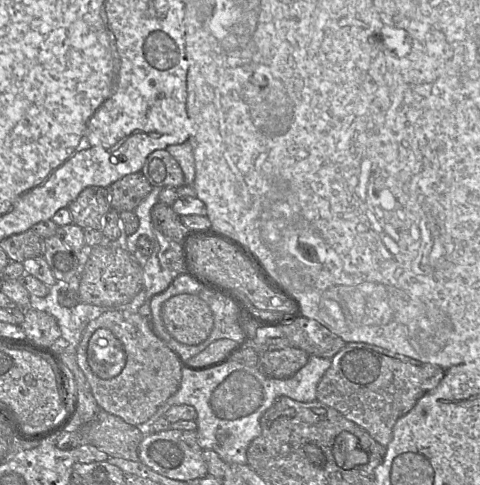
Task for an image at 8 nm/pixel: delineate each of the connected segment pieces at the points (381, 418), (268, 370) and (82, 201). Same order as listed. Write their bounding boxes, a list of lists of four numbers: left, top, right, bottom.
[[316,342,445,448],[257,347,308,379],[67,186,111,229]]

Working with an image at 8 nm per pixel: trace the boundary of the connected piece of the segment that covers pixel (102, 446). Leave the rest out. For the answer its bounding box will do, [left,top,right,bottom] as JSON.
[80,409,143,461]

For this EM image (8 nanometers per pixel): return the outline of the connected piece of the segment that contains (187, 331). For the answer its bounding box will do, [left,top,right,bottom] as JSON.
[162,294,214,345]

